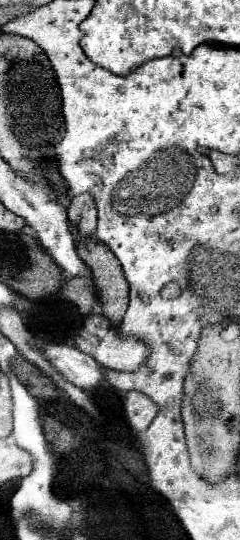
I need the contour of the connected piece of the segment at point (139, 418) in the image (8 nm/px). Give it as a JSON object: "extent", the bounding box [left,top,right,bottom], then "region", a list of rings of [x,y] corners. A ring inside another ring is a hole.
{"extent":[125,390,159,432],"region":[[[131,390],[127,394],[127,398],[125,398],[125,414],[127,414],[127,420],[129,420],[129,424],[131,424],[131,428],[135,432],[145,430],[153,422],[153,418],[157,416],[157,412],[159,412],[157,404],[149,396],[145,396],[143,392]]]}

